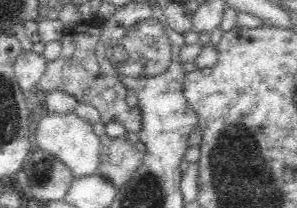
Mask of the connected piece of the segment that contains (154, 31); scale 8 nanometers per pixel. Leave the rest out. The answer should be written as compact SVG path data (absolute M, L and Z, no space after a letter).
M158 19L139 20L118 44L126 50L126 60L115 61L116 71L128 77L144 77L168 71L171 42Z

